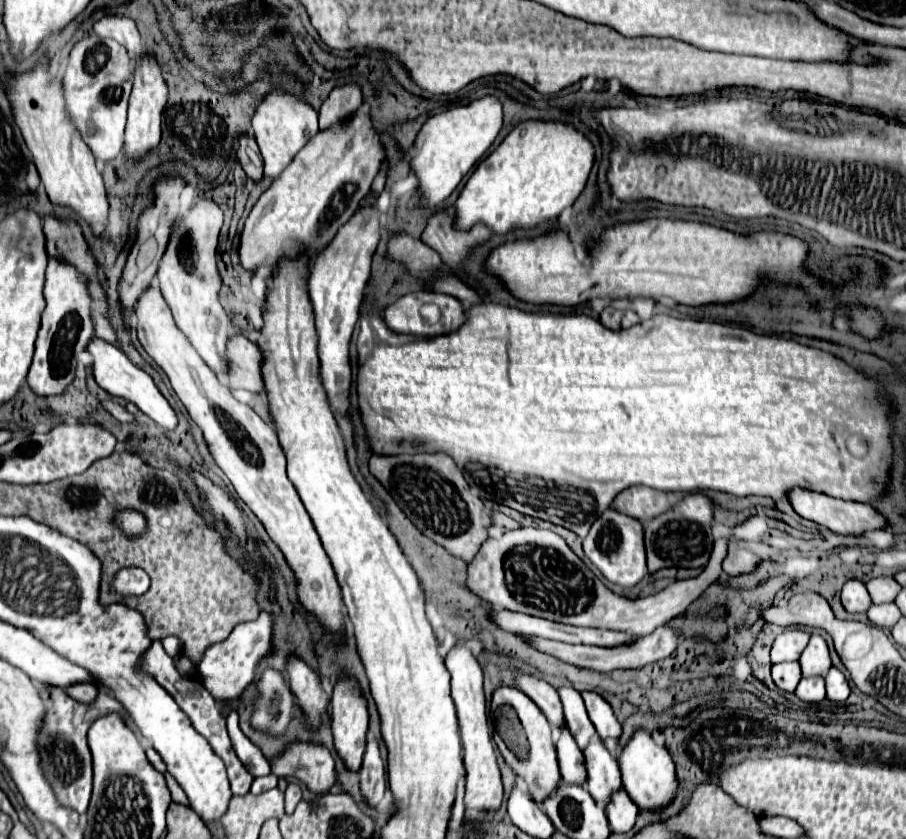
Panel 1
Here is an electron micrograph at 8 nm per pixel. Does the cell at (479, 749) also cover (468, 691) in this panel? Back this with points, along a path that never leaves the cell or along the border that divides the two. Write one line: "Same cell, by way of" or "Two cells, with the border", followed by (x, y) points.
Same cell, by way of (481, 736)

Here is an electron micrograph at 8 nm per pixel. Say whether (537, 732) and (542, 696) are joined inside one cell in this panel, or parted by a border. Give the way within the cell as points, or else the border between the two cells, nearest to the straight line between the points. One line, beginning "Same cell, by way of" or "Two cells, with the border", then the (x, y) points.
Two cells, with the border (520, 690), (536, 703), (555, 732)

